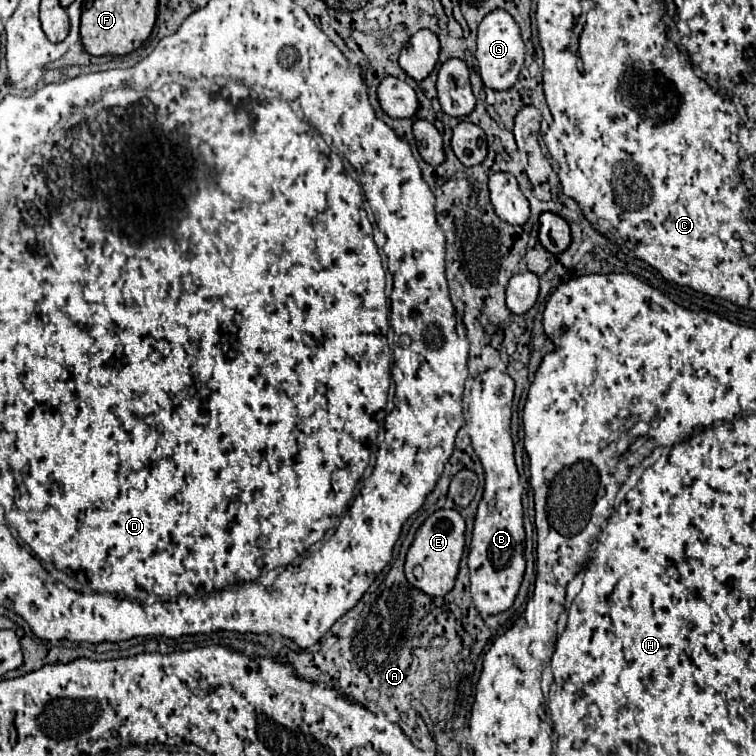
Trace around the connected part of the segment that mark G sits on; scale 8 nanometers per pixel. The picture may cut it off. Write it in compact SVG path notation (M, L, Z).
M491 11L479 25L477 33L477 63L479 63L479 75L483 79L483 85L495 91L511 89L519 77L519 71L523 67L525 57L525 45L519 33L517 23L507 11Z

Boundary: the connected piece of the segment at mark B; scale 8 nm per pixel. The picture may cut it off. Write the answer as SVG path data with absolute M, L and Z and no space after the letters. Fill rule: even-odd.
M489 369L473 379L469 393L469 437L485 471L485 491L475 515L467 565L471 573L473 605L479 613L487 615L507 611L513 605L525 573L525 531L521 505L523 487L519 483L519 473L513 461L513 439L509 433L513 391L515 383L509 375L497 369Z

